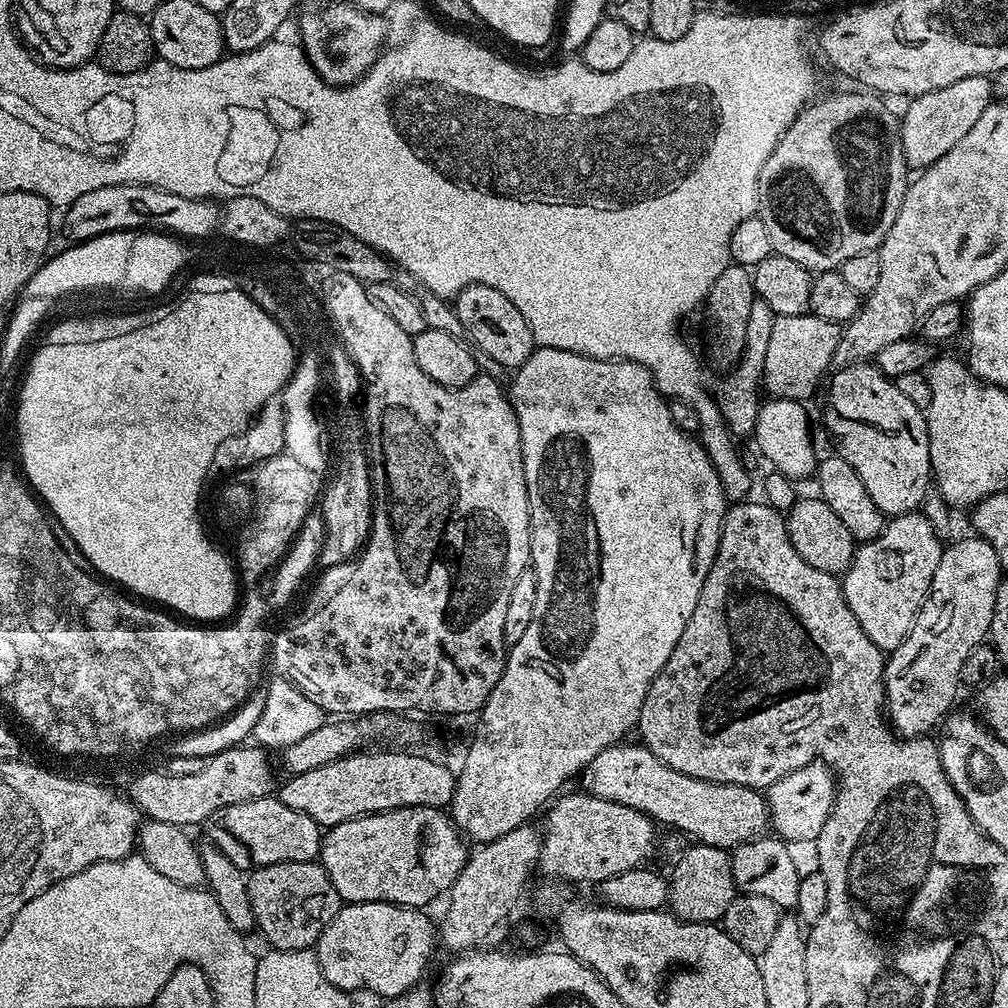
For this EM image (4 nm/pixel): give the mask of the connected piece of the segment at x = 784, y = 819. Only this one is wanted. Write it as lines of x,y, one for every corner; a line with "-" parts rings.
823,762
807,764
767,785
766,799
770,828
779,839
793,845
804,844
807,840
808,843
815,842
822,834
822,826
826,826
826,818
836,801
834,773

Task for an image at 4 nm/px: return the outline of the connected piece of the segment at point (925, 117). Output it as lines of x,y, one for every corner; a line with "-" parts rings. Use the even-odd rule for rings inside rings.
986,76
962,78
962,82
950,82
950,86
942,86
942,90
930,90
930,94
911,97
900,120
902,150
909,169
923,170
938,162
954,142
959,142
974,127
974,122
978,122
993,100
993,83

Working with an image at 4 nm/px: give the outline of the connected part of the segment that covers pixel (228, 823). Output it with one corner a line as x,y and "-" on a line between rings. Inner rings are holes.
275,795
263,796
245,804
222,806
214,810
214,814
210,814
210,818
204,821
202,831
208,835
207,839
211,843
222,850
222,854
226,854
226,858
230,858
230,862
234,862
234,866
245,870
270,866
278,862
310,862
320,855
320,825
314,822
314,818
298,810
290,810
290,806
286,806
286,802
277,799

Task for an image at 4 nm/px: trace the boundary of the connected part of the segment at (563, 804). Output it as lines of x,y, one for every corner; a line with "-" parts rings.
583,790
567,792
557,795
547,809
538,872
553,876
556,882
598,886
606,878
641,867
647,861
644,859
652,852
658,828
643,812

